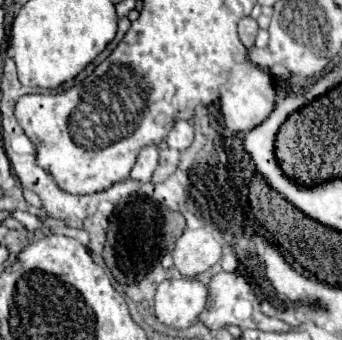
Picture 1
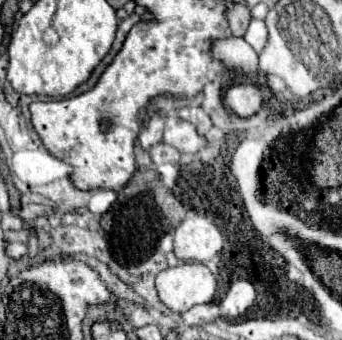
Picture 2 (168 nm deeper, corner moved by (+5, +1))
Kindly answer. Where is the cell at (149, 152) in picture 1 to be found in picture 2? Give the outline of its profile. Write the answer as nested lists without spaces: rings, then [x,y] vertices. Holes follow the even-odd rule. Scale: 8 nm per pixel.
[[[161,111],[153,113],[153,115],[149,117],[147,127],[143,127],[141,133],[139,133],[139,143],[141,143],[141,147],[143,147],[143,149],[149,149],[149,147],[161,143],[163,127],[165,127],[165,117],[163,117],[163,113],[161,113]]]

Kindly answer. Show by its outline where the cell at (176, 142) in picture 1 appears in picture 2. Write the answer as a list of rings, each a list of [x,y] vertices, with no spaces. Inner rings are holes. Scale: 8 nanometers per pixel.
[[[169,115],[165,123],[163,143],[175,147],[181,153],[197,153],[209,145],[209,141],[197,133],[195,125],[179,119],[177,115]]]

